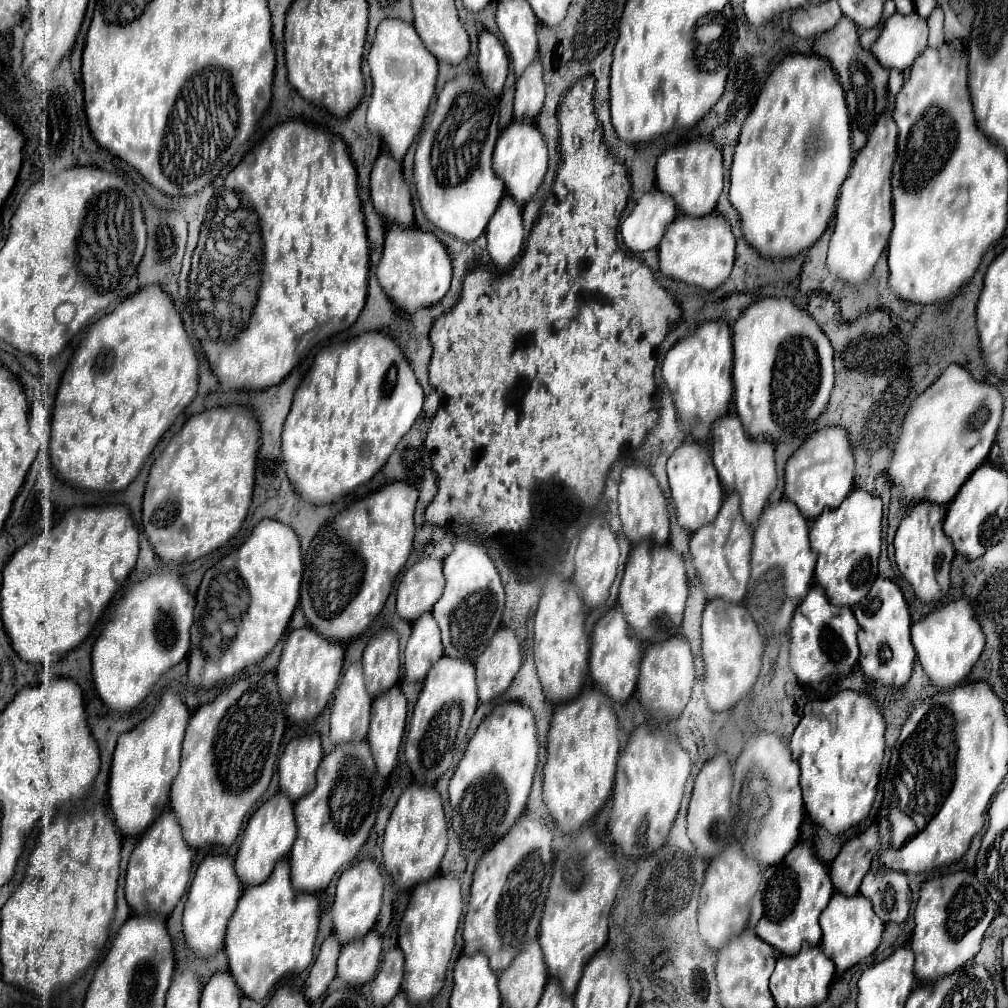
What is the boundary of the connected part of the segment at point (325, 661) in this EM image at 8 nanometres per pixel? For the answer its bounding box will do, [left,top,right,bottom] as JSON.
[276,628,344,724]

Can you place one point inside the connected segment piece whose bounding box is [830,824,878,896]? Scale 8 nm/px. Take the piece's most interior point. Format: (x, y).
(850, 866)

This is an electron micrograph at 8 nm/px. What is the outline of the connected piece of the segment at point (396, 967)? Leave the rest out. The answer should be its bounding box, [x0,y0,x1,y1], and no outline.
[372,948,404,1006]

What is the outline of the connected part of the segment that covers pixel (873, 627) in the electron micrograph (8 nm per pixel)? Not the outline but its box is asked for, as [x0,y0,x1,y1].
[854,578,916,688]

